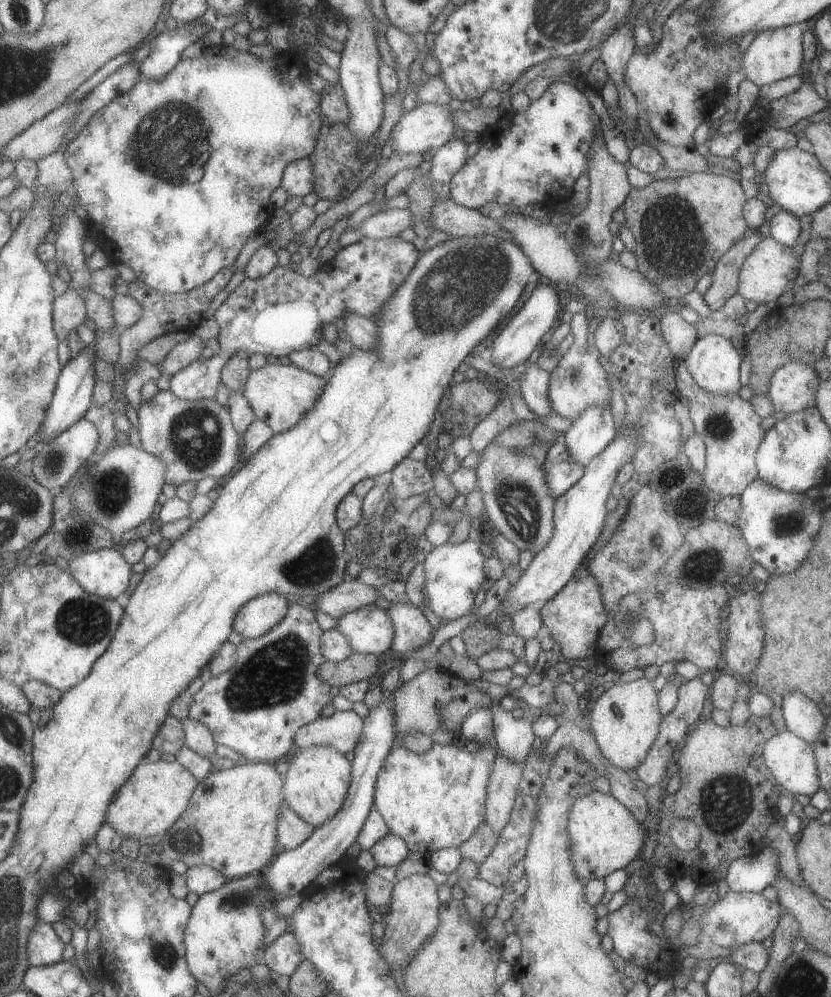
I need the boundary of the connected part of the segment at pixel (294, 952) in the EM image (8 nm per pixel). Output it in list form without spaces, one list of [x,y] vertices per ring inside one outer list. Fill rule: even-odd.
[[[291,931],[285,932],[266,947],[265,954],[267,966],[289,979],[293,977],[299,964],[305,960],[305,956],[301,954],[301,946]]]

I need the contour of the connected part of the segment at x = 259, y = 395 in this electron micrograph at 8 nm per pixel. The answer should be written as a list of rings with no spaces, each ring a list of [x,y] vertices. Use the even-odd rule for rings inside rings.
[[[279,363],[269,364],[265,368],[251,370],[243,396],[249,400],[257,419],[266,423],[274,433],[280,434],[291,430],[301,422],[301,418],[309,413],[309,408],[317,404],[317,398],[321,397],[327,382],[327,378],[311,374],[293,363],[290,366],[281,366]]]

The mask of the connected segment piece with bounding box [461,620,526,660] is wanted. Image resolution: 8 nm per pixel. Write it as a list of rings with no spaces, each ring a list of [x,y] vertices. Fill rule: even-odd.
[[[483,620],[469,624],[461,632],[461,640],[465,644],[465,654],[469,659],[477,659],[481,654],[501,648],[511,652],[515,658],[521,658],[526,644],[519,636],[515,634],[501,634],[498,628],[487,626]]]

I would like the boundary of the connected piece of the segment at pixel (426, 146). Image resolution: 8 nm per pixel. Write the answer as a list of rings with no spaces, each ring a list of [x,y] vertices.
[[[420,103],[409,112],[402,113],[399,120],[391,128],[389,138],[386,139],[391,142],[391,153],[423,154],[446,144],[457,132],[449,110],[447,105]]]

